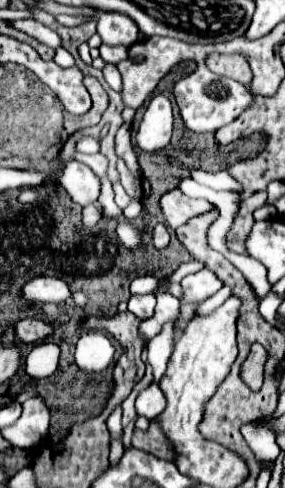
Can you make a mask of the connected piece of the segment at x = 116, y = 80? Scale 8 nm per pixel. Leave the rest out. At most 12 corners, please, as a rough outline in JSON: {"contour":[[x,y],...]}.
{"contour":[[105,63],[104,80],[122,92],[122,78],[116,65]]}

